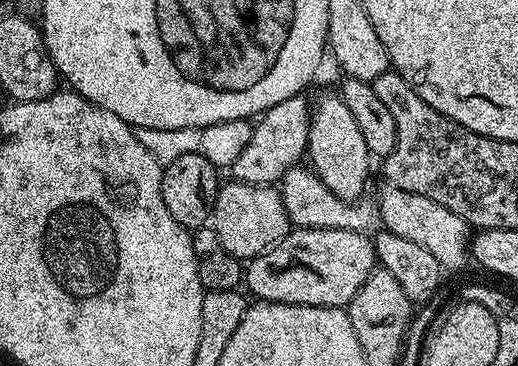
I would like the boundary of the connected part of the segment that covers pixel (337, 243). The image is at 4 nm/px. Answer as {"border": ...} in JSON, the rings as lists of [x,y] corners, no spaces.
{"border":[[[295,227],[279,244],[245,265],[244,288],[258,302],[345,309],[374,271],[374,242],[366,232]]]}

